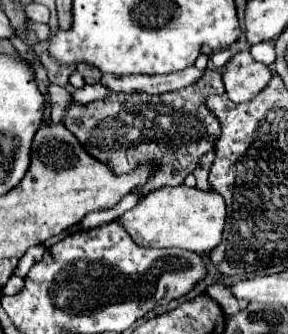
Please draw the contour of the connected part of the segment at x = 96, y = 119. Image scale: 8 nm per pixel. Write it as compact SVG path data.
M205 69L203 79L181 91L181 111L175 105L165 103L163 95L149 93L113 93L103 101L87 105L73 103L67 109L65 127L79 139L85 151L107 165L115 175L131 173L133 169L147 165L155 167L149 181L137 187L133 193L143 201L151 191L165 185L181 185L189 173L197 167L203 153L213 149L213 139L219 137L219 121L205 109L205 97L223 93L223 81L219 71Z

